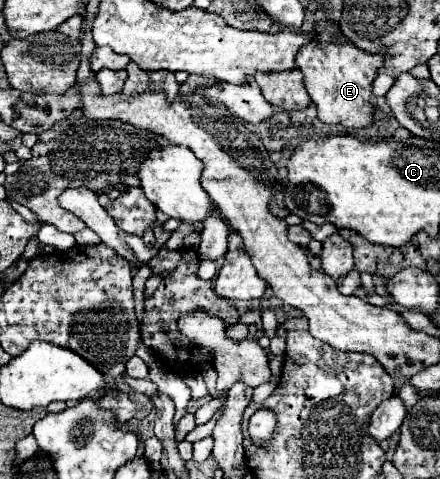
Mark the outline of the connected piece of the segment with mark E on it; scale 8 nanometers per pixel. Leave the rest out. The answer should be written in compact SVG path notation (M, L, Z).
M324 18L314 24L314 40L300 48L296 64L304 74L304 86L316 104L322 122L342 124L346 128L364 128L372 122L370 84L384 64L384 56L356 48L340 30L336 30L336 24L330 18Z

